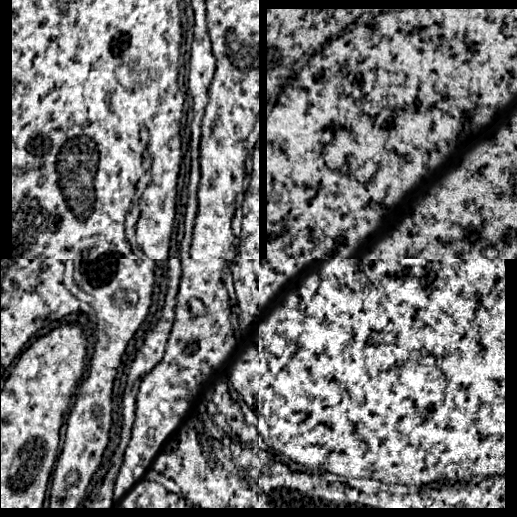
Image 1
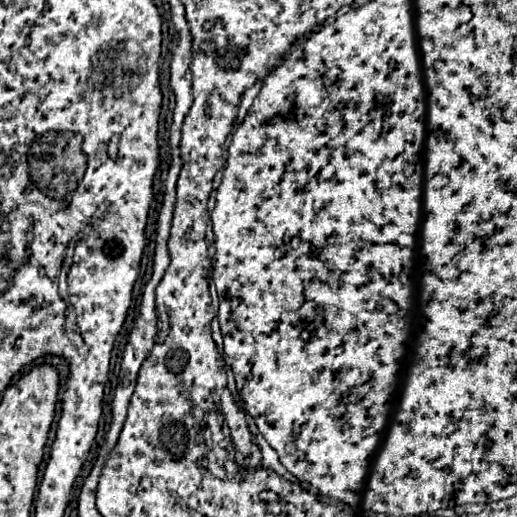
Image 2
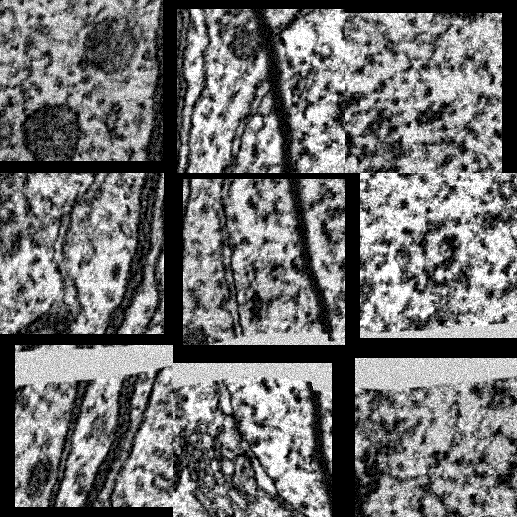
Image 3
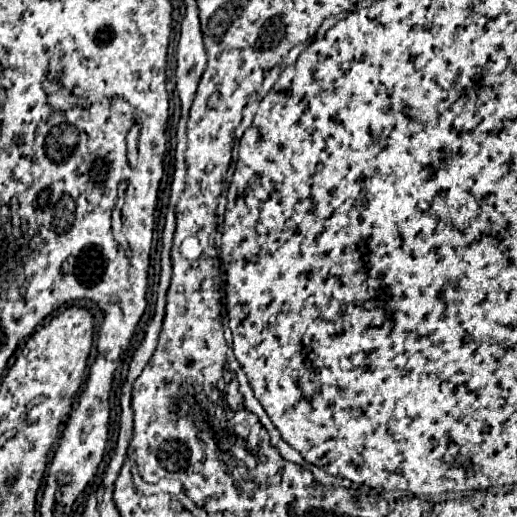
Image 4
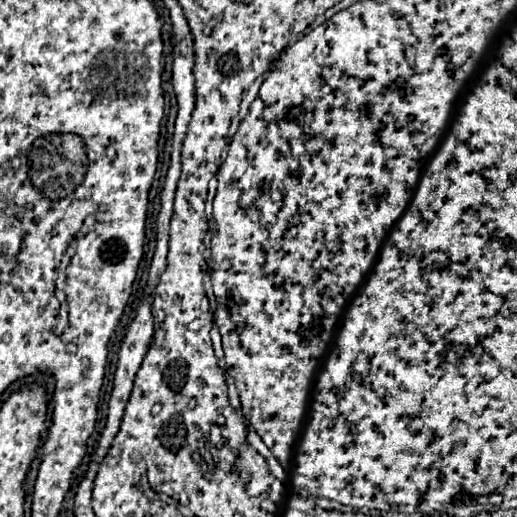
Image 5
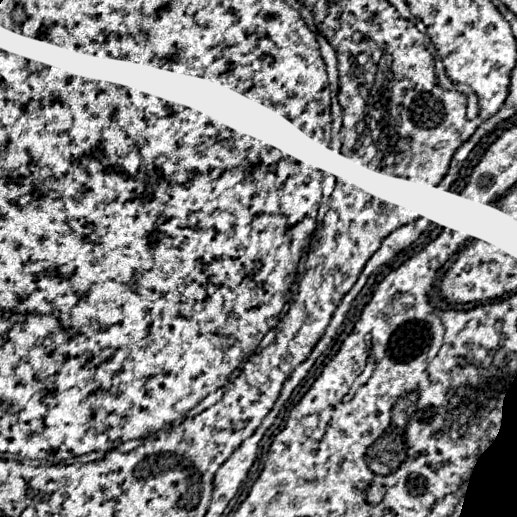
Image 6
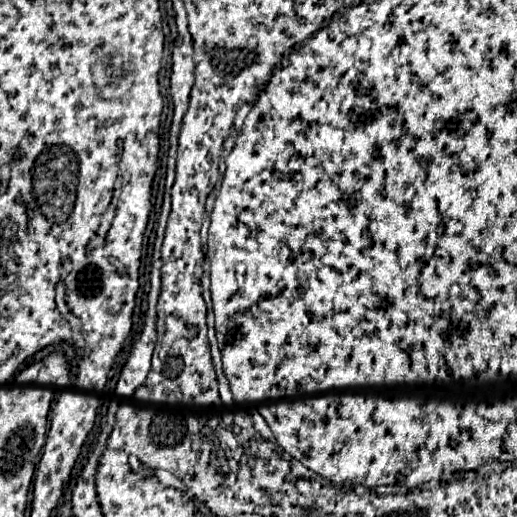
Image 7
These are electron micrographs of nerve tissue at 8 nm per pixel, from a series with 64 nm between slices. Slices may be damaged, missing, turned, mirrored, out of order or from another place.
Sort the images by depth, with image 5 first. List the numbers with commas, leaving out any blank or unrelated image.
5, 2, 3, 7, 1, 6, 4

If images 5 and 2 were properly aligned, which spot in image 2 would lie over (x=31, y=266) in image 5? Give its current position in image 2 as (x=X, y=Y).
(x=31, y=264)

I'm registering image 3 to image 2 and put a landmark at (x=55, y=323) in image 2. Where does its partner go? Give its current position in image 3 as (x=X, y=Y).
(x=46, y=298)

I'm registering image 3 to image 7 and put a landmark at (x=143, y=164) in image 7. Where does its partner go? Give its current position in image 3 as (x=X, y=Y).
(x=143, y=125)

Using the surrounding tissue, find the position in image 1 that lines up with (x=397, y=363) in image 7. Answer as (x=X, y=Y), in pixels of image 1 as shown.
(x=370, y=314)

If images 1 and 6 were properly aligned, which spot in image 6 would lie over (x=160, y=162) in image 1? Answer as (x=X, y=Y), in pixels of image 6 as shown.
(x=316, y=413)

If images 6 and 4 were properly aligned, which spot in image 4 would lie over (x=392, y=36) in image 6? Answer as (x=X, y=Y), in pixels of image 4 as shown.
(x=236, y=505)

